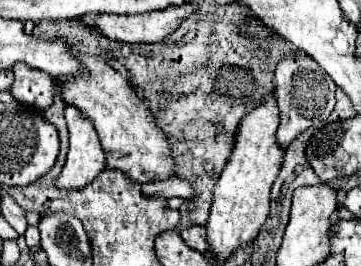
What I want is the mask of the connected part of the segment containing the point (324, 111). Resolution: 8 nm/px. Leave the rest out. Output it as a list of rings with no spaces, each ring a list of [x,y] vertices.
[[[295,54],[295,56],[283,56],[279,60],[275,70],[275,94],[281,110],[277,140],[283,148],[287,148],[291,140],[303,130],[307,130],[309,126],[329,118],[335,106],[335,90],[337,86],[331,80],[331,76],[327,76],[327,72],[323,72],[323,68],[319,68],[319,64],[311,60],[311,56]]]

